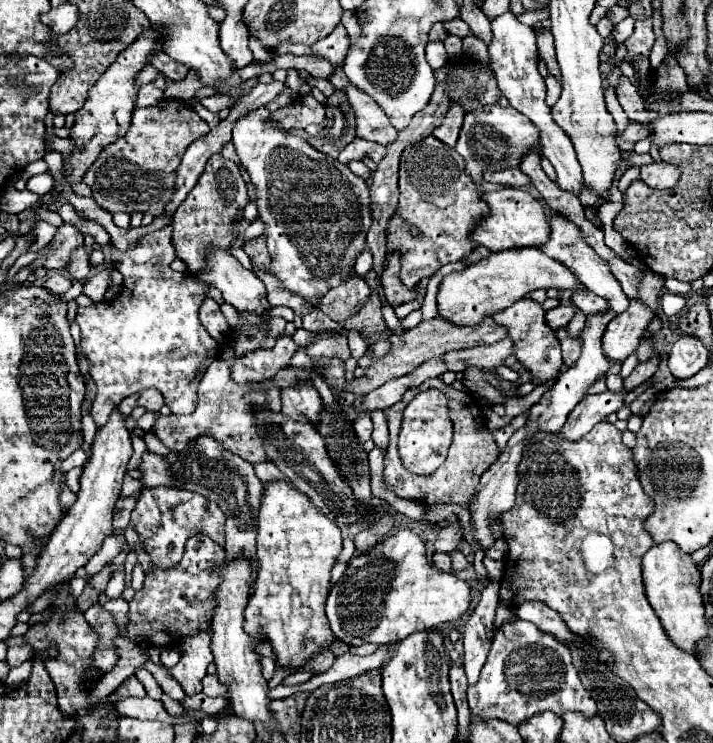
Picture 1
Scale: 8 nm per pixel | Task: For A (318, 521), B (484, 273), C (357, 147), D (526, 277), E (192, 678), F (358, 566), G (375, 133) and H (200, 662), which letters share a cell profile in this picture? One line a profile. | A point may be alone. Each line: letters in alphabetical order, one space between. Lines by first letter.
A
B D
C
E H
F
G

